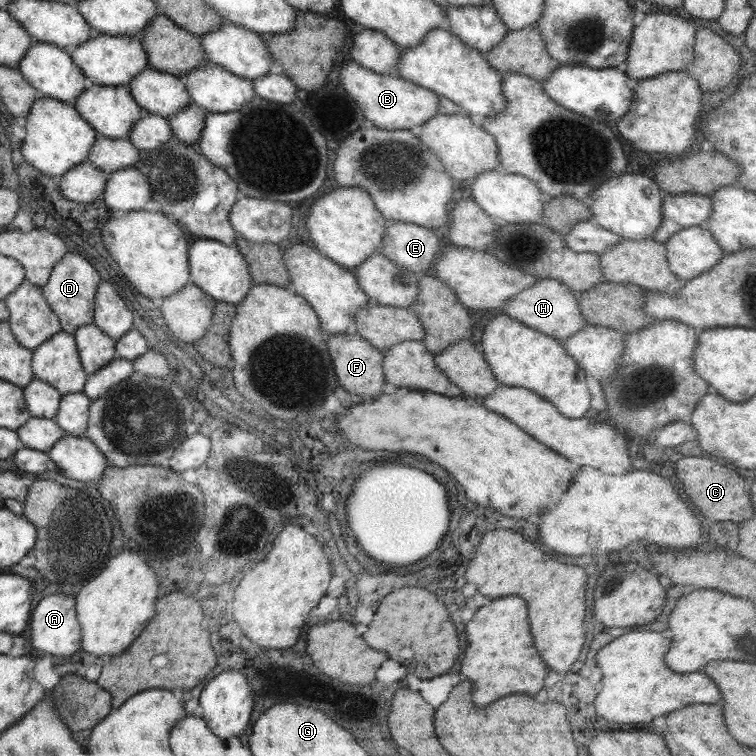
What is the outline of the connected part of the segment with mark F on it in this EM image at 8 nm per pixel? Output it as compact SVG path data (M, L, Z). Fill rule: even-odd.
M334 334L326 339L326 347L331 357L336 380L349 394L369 394L371 398L383 394L384 374L382 371L383 352L373 348L359 334Z

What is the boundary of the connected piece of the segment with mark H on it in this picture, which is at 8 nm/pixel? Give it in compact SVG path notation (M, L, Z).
M539 279L529 288L512 296L499 309L503 310L503 314L509 315L511 319L559 342L573 336L586 325L584 316L578 307L576 292L571 291L568 286L557 279Z

